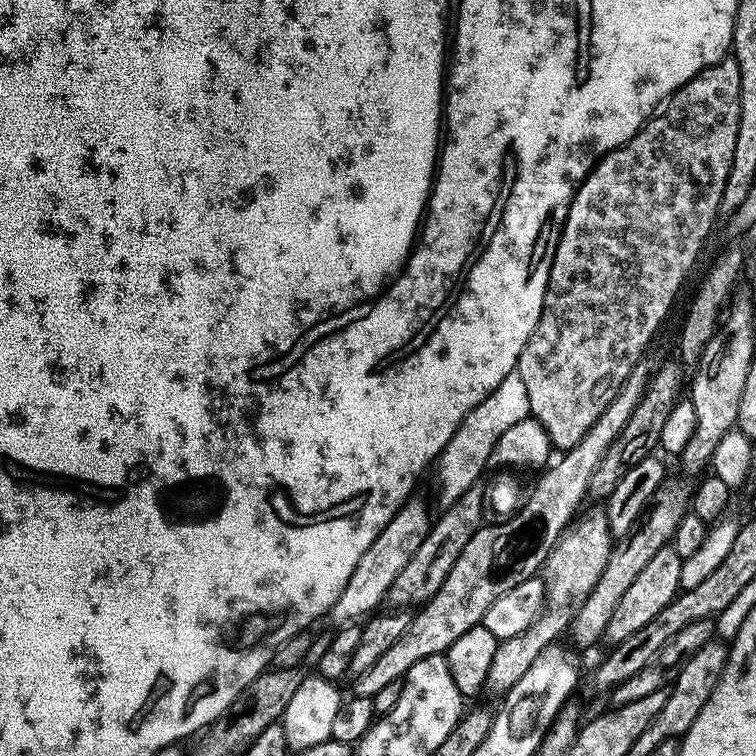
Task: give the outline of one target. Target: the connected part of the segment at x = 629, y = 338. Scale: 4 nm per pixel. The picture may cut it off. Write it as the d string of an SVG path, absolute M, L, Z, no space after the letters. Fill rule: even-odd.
M725 58L716 64L704 68L690 82L686 82L678 91L673 92L666 107L659 114L627 140L620 148L607 152L597 160L595 168L585 176L564 220L564 229L560 231L560 241L556 243L556 253L552 259L552 269L548 275L548 289L544 295L544 309L538 318L536 328L530 334L526 346L520 355L518 371L526 386L526 398L530 398L531 419L538 421L548 435L549 445L553 449L569 450L598 422L598 418L612 404L621 388L629 383L632 371L640 360L640 355L648 348L652 335L660 328L660 323L668 316L688 271L696 264L696 251L700 243L712 232L712 223L720 212L720 199L734 162L734 146L742 139L742 121L740 119L740 67L735 59Z

